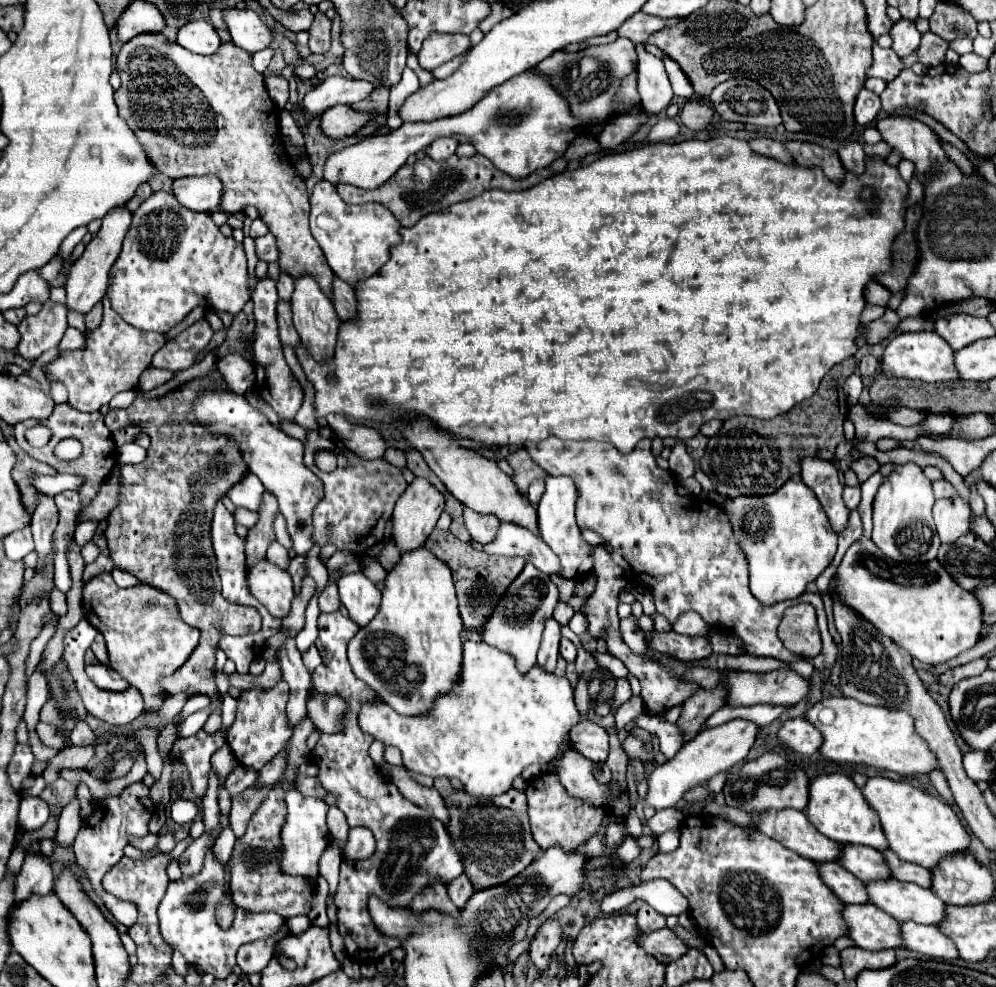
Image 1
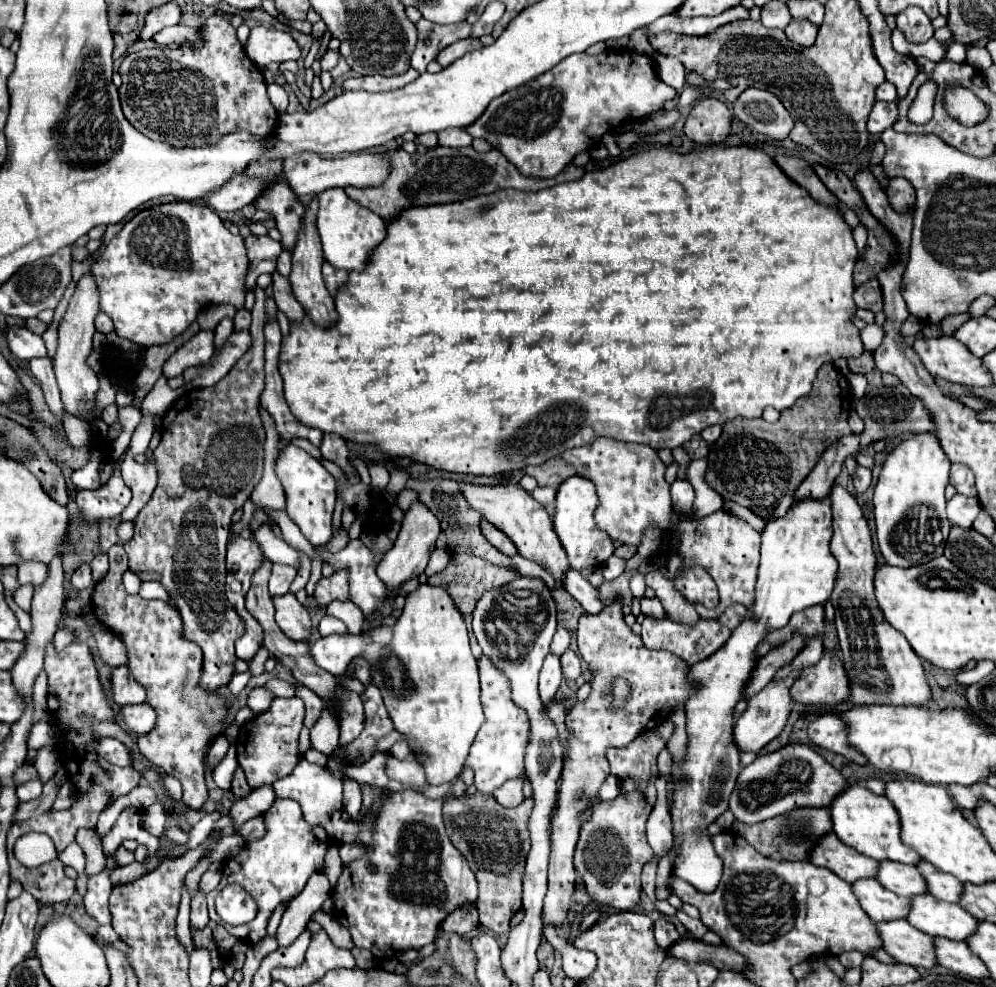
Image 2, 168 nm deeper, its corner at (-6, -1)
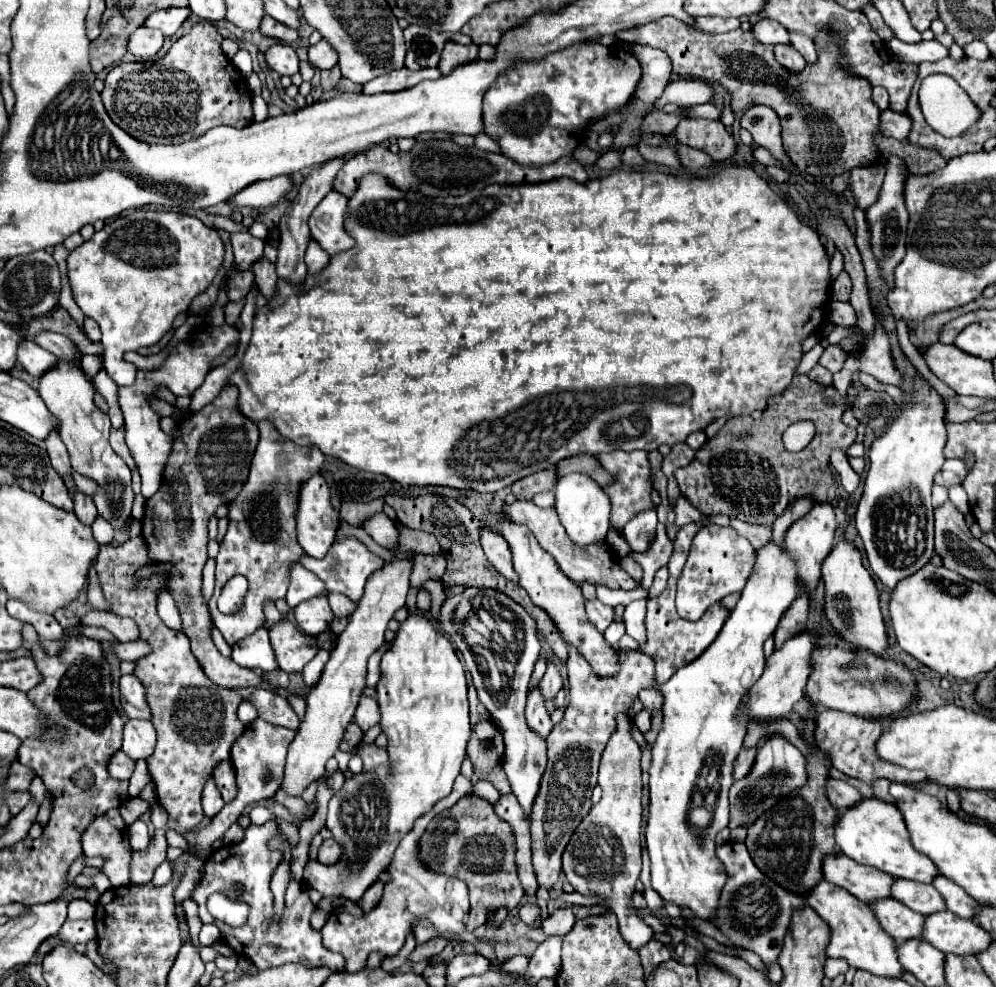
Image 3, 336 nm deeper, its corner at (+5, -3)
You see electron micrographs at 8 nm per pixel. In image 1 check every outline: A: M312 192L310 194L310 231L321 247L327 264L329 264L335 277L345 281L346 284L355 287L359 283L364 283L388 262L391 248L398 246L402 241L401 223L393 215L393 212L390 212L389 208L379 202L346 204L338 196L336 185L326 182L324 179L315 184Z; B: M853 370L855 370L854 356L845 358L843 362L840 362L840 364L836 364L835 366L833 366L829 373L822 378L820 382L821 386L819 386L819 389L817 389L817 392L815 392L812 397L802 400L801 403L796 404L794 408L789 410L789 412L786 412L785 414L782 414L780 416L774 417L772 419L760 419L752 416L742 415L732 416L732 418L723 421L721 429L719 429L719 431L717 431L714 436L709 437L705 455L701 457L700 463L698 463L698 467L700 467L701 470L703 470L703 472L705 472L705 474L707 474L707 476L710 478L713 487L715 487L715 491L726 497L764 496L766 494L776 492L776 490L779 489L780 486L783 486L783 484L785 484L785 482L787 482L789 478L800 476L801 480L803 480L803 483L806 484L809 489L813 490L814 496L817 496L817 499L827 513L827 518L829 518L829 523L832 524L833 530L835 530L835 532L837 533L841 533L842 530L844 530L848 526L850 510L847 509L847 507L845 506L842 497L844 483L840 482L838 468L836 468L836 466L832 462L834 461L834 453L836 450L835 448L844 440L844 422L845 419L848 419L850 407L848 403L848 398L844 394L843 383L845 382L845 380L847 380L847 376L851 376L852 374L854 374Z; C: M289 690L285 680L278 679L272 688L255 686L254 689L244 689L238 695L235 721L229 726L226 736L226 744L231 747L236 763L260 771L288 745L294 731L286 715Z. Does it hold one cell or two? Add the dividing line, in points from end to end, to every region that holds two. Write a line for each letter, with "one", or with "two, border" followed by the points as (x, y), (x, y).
A: one
B: two, border (832, 461), (806, 455), (799, 462), (799, 475)
C: one

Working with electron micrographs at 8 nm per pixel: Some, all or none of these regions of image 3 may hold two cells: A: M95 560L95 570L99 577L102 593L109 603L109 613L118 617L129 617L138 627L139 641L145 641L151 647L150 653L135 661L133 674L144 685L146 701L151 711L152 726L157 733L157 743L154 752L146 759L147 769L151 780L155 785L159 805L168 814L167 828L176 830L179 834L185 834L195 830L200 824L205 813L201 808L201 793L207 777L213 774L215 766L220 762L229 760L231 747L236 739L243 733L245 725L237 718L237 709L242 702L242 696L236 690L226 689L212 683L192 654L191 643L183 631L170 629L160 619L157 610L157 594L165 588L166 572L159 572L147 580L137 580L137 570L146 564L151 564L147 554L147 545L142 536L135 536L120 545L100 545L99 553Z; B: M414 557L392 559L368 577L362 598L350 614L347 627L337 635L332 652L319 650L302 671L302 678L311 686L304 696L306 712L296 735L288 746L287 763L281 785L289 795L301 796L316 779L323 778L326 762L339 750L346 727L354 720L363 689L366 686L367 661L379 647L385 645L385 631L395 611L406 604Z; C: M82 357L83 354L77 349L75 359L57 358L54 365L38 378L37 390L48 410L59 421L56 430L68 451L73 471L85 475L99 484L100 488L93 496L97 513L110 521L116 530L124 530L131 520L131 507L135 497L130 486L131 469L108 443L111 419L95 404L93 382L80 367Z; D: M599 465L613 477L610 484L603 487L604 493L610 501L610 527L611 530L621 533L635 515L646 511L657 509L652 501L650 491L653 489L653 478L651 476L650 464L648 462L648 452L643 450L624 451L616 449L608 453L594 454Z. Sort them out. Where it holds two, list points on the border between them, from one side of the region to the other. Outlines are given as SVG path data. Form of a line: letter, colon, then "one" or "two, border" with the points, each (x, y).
A: one
B: two, border (329, 652), (329, 657), (312, 686)
C: one
D: one

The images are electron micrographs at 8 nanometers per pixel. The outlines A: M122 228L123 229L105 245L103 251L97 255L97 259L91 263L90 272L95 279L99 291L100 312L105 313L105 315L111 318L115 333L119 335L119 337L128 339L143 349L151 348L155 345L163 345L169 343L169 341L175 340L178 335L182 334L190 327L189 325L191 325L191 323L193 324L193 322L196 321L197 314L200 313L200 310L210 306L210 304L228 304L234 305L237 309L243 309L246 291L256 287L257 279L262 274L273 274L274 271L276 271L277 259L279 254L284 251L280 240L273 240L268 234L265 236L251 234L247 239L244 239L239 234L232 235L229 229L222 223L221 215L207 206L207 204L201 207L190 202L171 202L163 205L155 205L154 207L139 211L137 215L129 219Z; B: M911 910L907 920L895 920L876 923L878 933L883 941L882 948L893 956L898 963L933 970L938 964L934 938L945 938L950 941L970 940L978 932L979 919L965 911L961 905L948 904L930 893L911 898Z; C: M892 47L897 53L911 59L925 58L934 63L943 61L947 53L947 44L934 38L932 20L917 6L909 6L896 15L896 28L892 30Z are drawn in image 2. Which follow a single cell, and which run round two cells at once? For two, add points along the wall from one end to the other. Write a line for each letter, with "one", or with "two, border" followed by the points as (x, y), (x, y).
A: two, border (244, 239), (243, 243), (247, 258), (244, 278), (244, 288), (246, 290)
B: two, border (905, 920), (919, 928), (933, 938)
C: two, border (895, 28), (898, 28), (912, 42), (923, 42), (933, 38)

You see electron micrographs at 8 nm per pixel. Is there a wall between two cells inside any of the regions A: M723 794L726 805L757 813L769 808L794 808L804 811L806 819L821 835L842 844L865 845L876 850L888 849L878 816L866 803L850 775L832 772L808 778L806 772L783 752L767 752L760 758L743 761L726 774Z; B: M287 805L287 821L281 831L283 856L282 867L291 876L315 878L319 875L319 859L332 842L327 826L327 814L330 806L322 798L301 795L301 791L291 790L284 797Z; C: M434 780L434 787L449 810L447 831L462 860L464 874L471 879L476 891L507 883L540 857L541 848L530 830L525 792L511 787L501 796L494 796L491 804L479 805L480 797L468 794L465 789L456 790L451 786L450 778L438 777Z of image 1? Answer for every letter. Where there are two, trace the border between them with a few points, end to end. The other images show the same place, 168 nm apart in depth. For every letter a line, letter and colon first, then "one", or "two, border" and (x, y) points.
A: two, border (809, 778), (808, 794), (805, 810)
B: one
C: one

